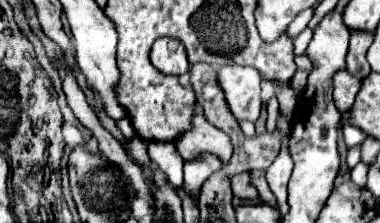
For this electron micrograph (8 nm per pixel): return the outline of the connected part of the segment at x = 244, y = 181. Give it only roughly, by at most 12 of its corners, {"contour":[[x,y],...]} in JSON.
{"contour":[[248,172],[232,178],[234,196],[244,200],[258,198]]}

